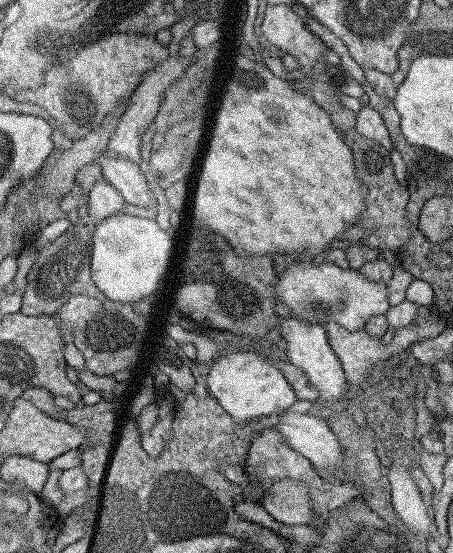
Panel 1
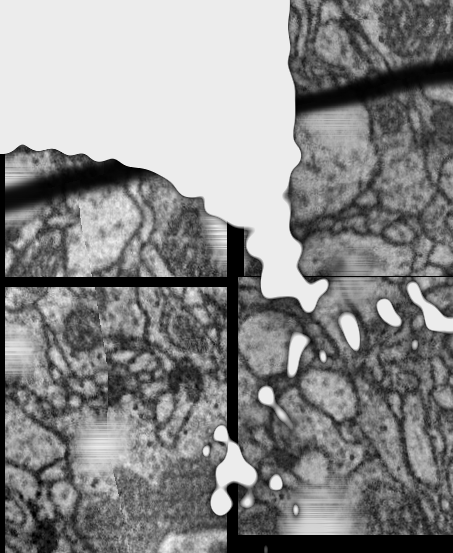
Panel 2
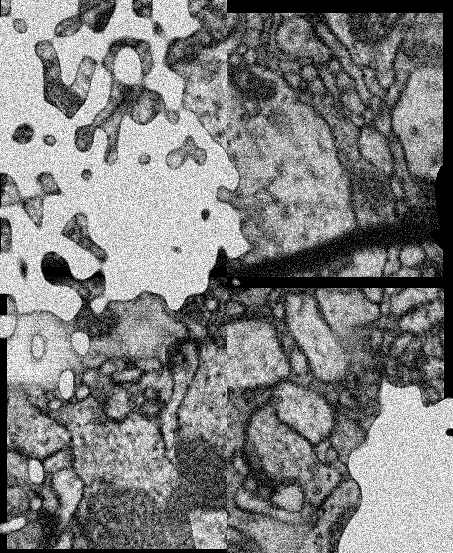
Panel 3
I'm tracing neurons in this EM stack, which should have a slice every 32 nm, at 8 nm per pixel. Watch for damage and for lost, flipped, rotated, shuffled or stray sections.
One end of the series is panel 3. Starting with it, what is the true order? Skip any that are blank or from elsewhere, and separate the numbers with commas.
3, 2, 1

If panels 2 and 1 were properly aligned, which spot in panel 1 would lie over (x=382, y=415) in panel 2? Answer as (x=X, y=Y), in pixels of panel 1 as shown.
(x=366, y=459)

